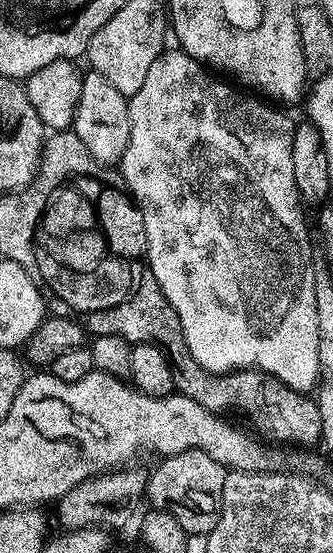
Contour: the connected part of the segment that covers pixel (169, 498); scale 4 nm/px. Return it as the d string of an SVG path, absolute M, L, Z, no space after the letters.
M184 450L170 454L157 466L153 478L148 479L147 494L152 505L158 510L165 510L185 530L186 535L210 535L221 518L221 504L225 501L227 489L227 470L220 466L207 452L202 450Z

